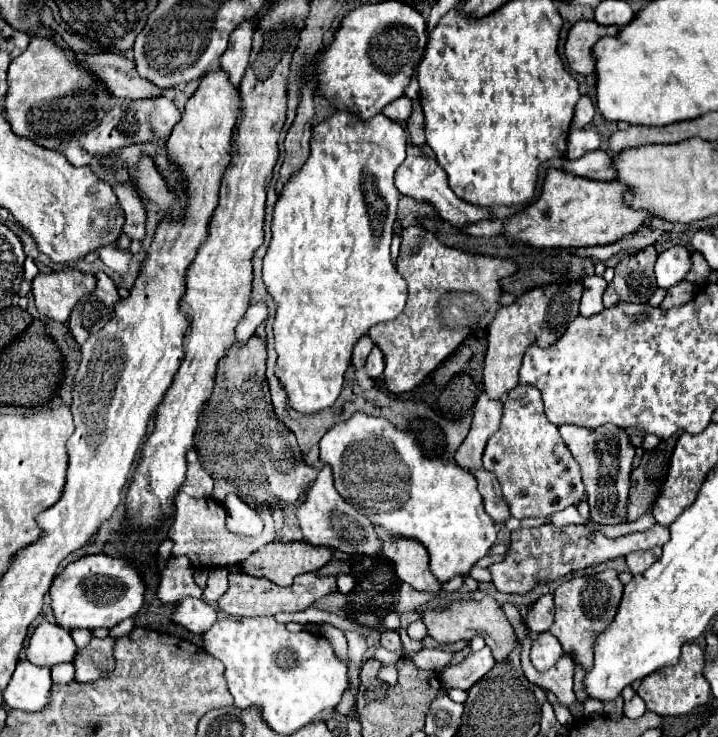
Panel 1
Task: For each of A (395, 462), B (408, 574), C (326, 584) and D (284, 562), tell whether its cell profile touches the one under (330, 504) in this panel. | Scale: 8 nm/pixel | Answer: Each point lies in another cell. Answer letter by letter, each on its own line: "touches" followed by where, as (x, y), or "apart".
A: touches (344, 498)
B: touches (383, 552)
C: apart
D: touches (319, 545)

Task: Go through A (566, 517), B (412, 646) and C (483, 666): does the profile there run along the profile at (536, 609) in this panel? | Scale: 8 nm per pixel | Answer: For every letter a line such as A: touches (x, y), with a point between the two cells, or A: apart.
A: apart
B: apart
C: apart

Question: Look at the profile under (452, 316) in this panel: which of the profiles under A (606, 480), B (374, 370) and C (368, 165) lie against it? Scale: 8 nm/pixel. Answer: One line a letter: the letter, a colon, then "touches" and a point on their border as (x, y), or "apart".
A: apart
B: touches (383, 357)
C: touches (405, 303)

